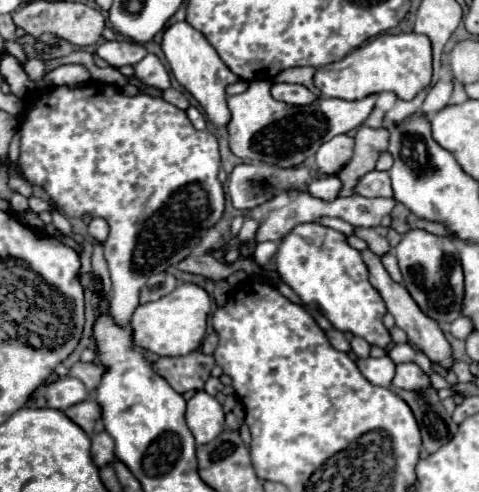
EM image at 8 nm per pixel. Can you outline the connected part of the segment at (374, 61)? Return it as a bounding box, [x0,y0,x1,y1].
[315,34,431,100]

